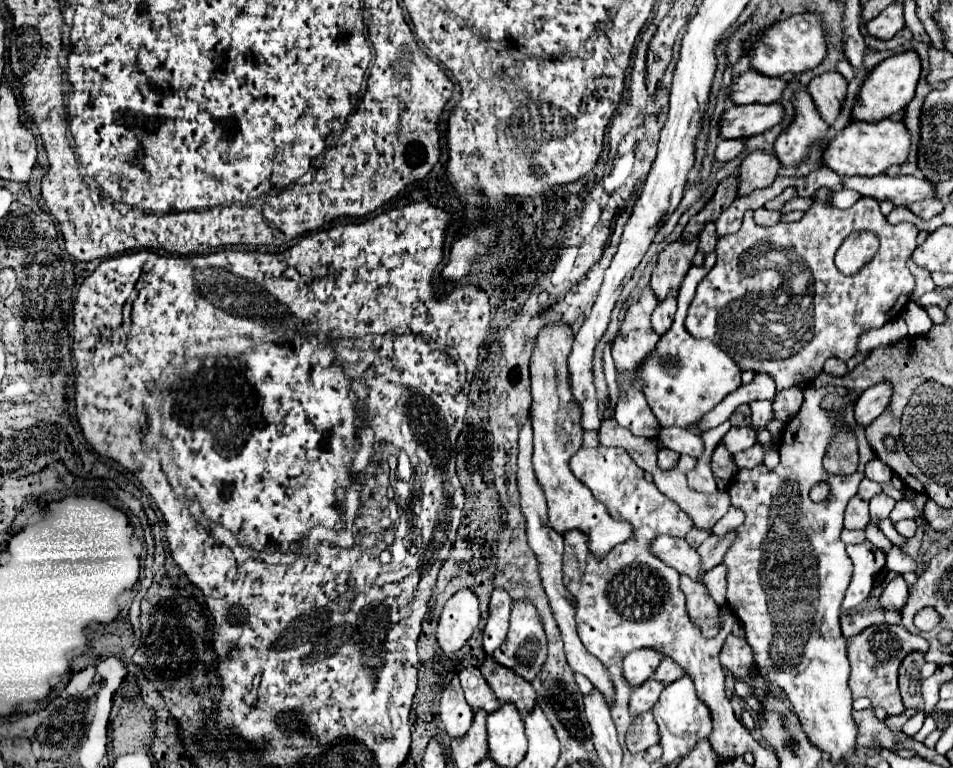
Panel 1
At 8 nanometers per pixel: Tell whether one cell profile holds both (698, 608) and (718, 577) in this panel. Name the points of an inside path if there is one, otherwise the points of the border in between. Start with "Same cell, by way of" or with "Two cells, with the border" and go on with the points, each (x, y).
Two cells, with the border (702, 583), (702, 587), (707, 591), (707, 594), (721, 608)

